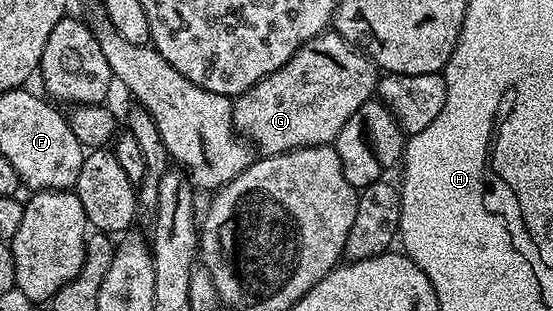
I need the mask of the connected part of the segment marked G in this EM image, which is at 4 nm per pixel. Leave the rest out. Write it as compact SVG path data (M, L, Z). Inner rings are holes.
M327 30L322 35L312 38L292 54L292 58L280 70L268 74L250 91L237 97L234 105L234 131L245 138L259 153L275 156L281 152L291 152L297 148L333 145L340 134L344 122L364 106L375 95L380 79L380 69L369 56L358 51L341 34Z

